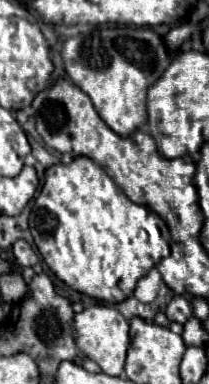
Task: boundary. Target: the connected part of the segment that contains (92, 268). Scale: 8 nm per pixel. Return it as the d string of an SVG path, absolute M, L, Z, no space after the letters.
M75 157L67 165L57 163L47 169L45 185L33 203L29 231L45 263L63 283L107 303L131 297L137 281L169 255L169 243L161 237L157 215L145 205L133 203L87 157Z

